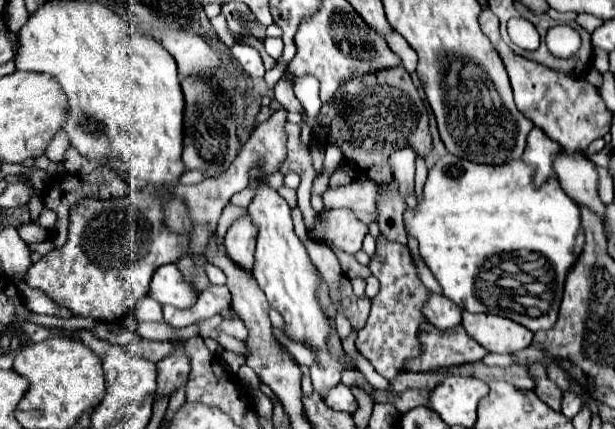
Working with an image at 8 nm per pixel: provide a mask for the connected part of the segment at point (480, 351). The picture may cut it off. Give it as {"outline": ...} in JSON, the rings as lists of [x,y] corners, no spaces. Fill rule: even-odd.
{"outline":[[[425,323],[421,327],[419,341],[423,345],[423,355],[407,363],[407,371],[429,371],[439,367],[463,365],[469,361],[481,361],[489,351],[481,347],[475,339],[469,339],[463,327],[453,327],[451,331],[439,331]]]}

